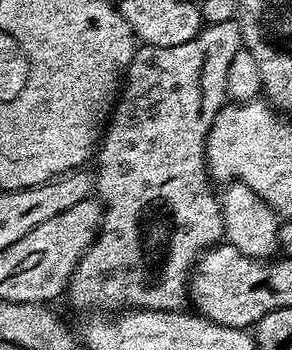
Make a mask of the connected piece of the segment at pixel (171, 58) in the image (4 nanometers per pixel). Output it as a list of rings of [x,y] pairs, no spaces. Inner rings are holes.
[[[235,20],[215,22],[212,26],[211,23],[204,25],[196,38],[185,40],[185,44],[177,44],[173,48],[140,45],[136,49],[133,60],[125,71],[125,85],[113,107],[113,113],[97,150],[99,174],[97,170],[94,175],[94,193],[98,201],[105,204],[103,224],[99,227],[99,235],[95,237],[95,242],[85,252],[85,256],[81,256],[73,276],[67,281],[65,298],[68,298],[77,309],[87,310],[86,312],[119,312],[124,308],[182,311],[186,307],[183,305],[188,305],[191,272],[195,269],[196,262],[206,250],[224,241],[221,202],[217,194],[211,191],[213,182],[207,172],[207,137],[209,128],[213,128],[213,120],[228,101],[225,76],[229,72],[229,63],[233,61],[233,56],[237,56],[237,52],[241,49],[244,49],[243,34],[239,31],[238,21]]]

